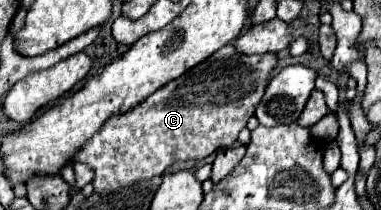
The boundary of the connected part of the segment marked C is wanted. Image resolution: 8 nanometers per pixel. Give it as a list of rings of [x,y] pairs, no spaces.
[[[227,44],[215,54],[211,54],[205,62],[193,66],[189,72],[161,86],[157,92],[135,104],[125,114],[113,114],[109,120],[105,120],[105,124],[93,134],[93,138],[89,138],[73,154],[71,162],[87,164],[93,170],[93,188],[97,194],[113,194],[125,186],[133,186],[141,180],[149,180],[153,176],[163,174],[175,160],[203,160],[219,148],[229,148],[237,142],[239,132],[253,116],[275,64],[275,54],[245,56],[237,54],[233,44]]]

